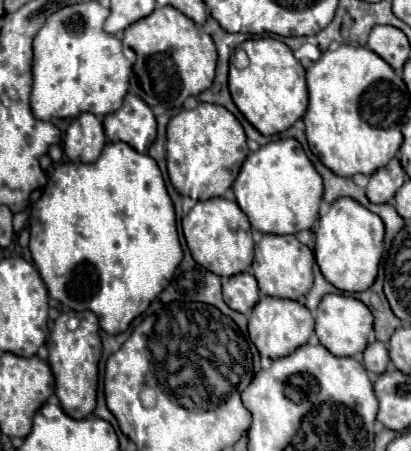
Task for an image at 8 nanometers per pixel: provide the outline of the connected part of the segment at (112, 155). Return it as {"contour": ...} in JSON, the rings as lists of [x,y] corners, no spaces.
{"contour":[[[122,141],[108,143],[94,163],[66,161],[54,167],[44,191],[30,209],[28,247],[50,297],[72,311],[92,311],[108,335],[126,331],[170,283],[182,261],[174,205],[162,173],[150,155],[136,153]]]}

